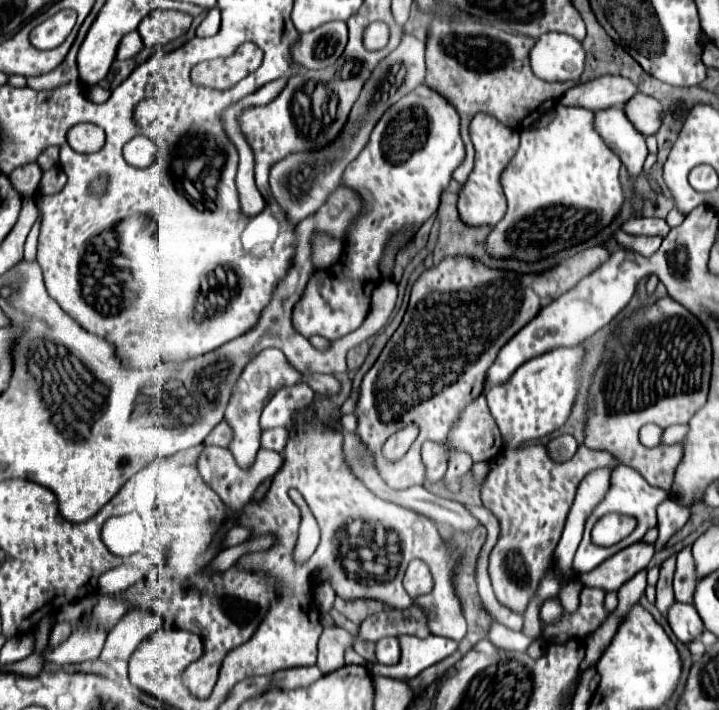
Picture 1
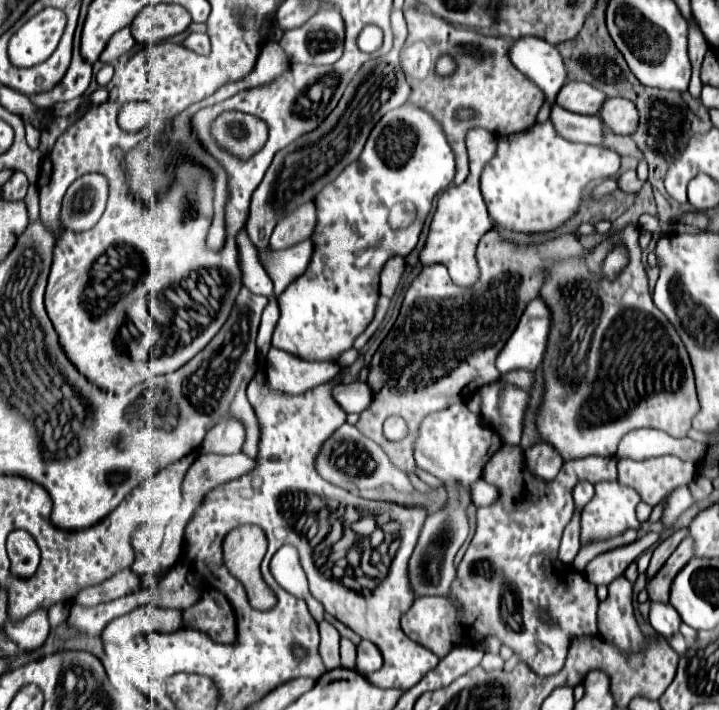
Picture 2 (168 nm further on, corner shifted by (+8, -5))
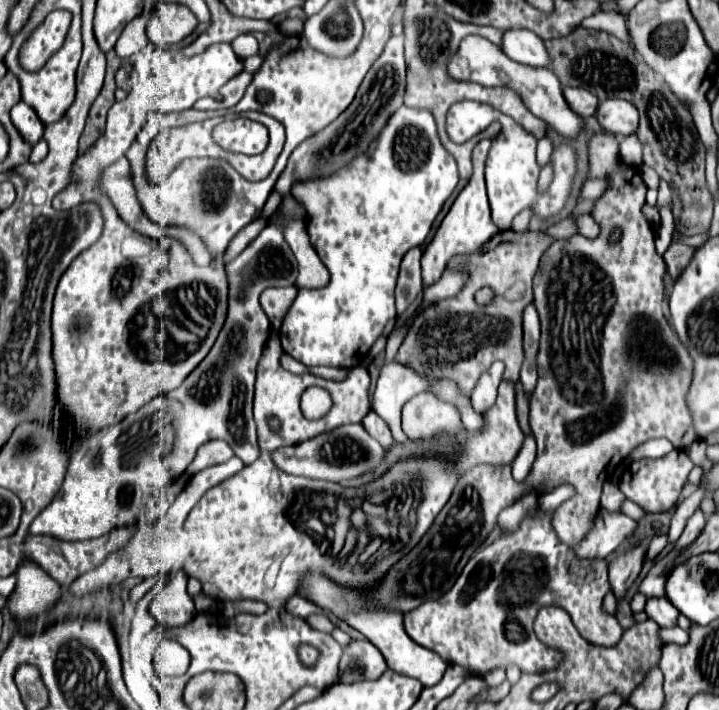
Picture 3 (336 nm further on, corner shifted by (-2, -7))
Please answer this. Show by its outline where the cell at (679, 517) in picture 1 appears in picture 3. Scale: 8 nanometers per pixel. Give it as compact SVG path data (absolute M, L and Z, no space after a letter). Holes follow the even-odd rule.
M624 500L620 508L622 508L622 512L624 512L626 516L630 516L630 518L634 518L634 520L640 520L640 518L644 516L644 510L642 510L638 504L630 502L630 500Z

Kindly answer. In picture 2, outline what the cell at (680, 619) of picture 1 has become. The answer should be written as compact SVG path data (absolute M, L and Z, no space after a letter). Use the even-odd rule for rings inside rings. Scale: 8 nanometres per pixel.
M652 602L652 608L650 608L650 624L652 628L662 634L664 638L672 638L674 634L678 634L680 630L680 614L670 606L670 604L658 604L658 602Z

